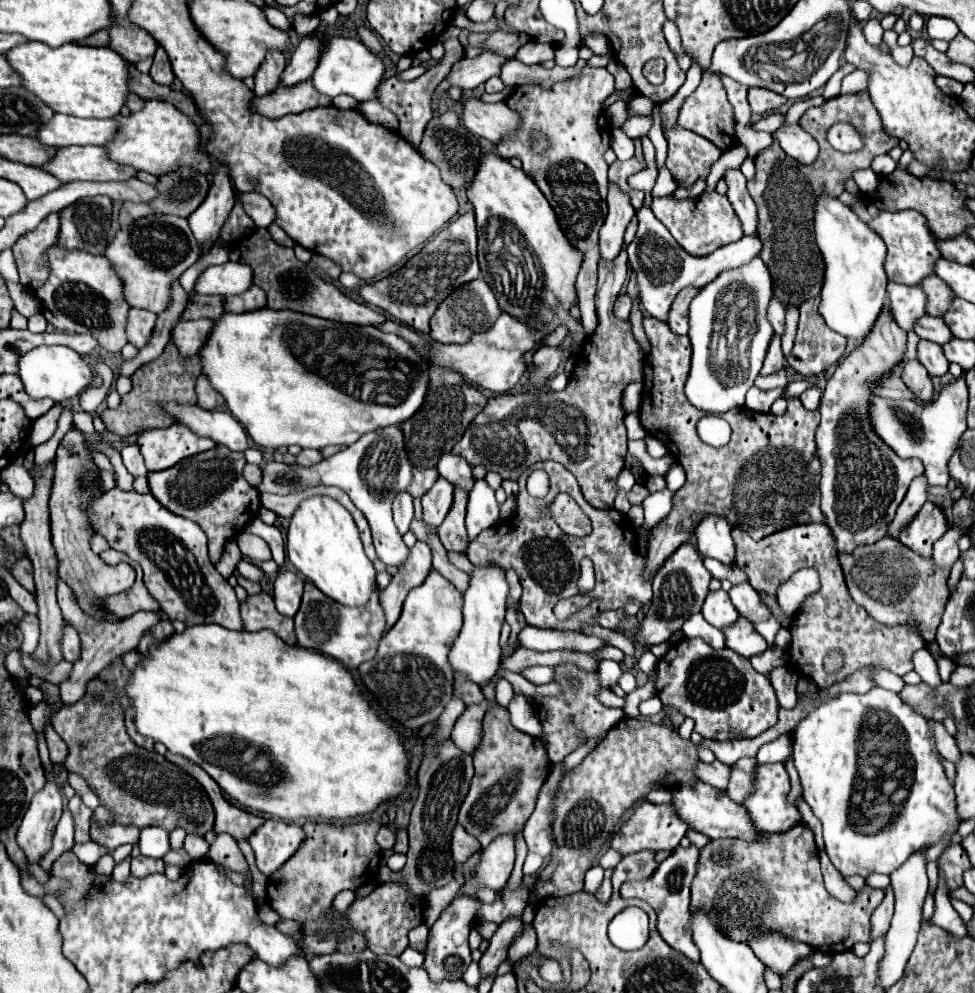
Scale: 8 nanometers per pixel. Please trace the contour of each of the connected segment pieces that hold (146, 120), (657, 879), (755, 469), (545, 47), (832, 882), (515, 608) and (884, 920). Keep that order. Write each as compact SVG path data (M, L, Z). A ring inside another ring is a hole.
M148 100L140 112L130 116L118 114L116 120L120 122L120 130L112 144L106 146L110 158L120 164L134 166L136 170L144 170L156 176L174 172L176 168L190 166L198 172L206 174L212 170L210 156L200 152L200 130L198 126L184 116L176 106L162 102L162 100Z
M690 844L690 848L676 848L656 870L656 874L646 882L624 882L620 892L624 898L642 898L646 900L654 912L656 912L656 928L660 936L680 954L686 958L700 962L700 952L696 944L692 944L692 928L688 928L688 916L690 914L690 884L692 876L696 876L696 862L698 862L700 850Z
M644 316L644 332L650 342L650 352L644 356L640 424L648 434L662 440L686 470L686 484L674 494L670 514L650 530L644 578L652 580L664 560L680 544L690 540L706 514L726 518L732 528L748 532L754 540L796 524L824 522L824 514L820 512L820 460L814 442L820 414L808 412L798 396L788 398L788 412L782 416L754 412L746 406L732 408L720 414L732 426L730 444L712 448L696 432L696 424L705 412L688 404L684 396L692 356L690 338L676 336L668 324L652 316ZM752 446L758 446L758 460Z
M534 40L524 44L516 52L516 60L524 62L524 64L542 64L550 58L554 58L554 48L550 44L542 44L542 42L534 42Z
M822 852L822 856L820 856L820 864L822 864L822 876L824 876L824 882L826 882L826 890L842 902L852 902L854 896L856 896L856 890L846 884L844 876L838 870L834 870L826 852Z
M519 602L514 603L512 606L509 606L507 608L506 616L505 616L506 621L511 627L511 633L508 639L508 645L505 649L503 649L503 655L502 659L504 659L504 655L509 651L515 651L516 650L516 640L517 640L517 635L522 628L527 626L526 620L520 611L519 608Z
M888 886L882 904L872 914L872 938L878 938L880 934L888 932L888 924L890 924L892 914L894 914L892 904L894 904L894 896L892 896L892 888Z

